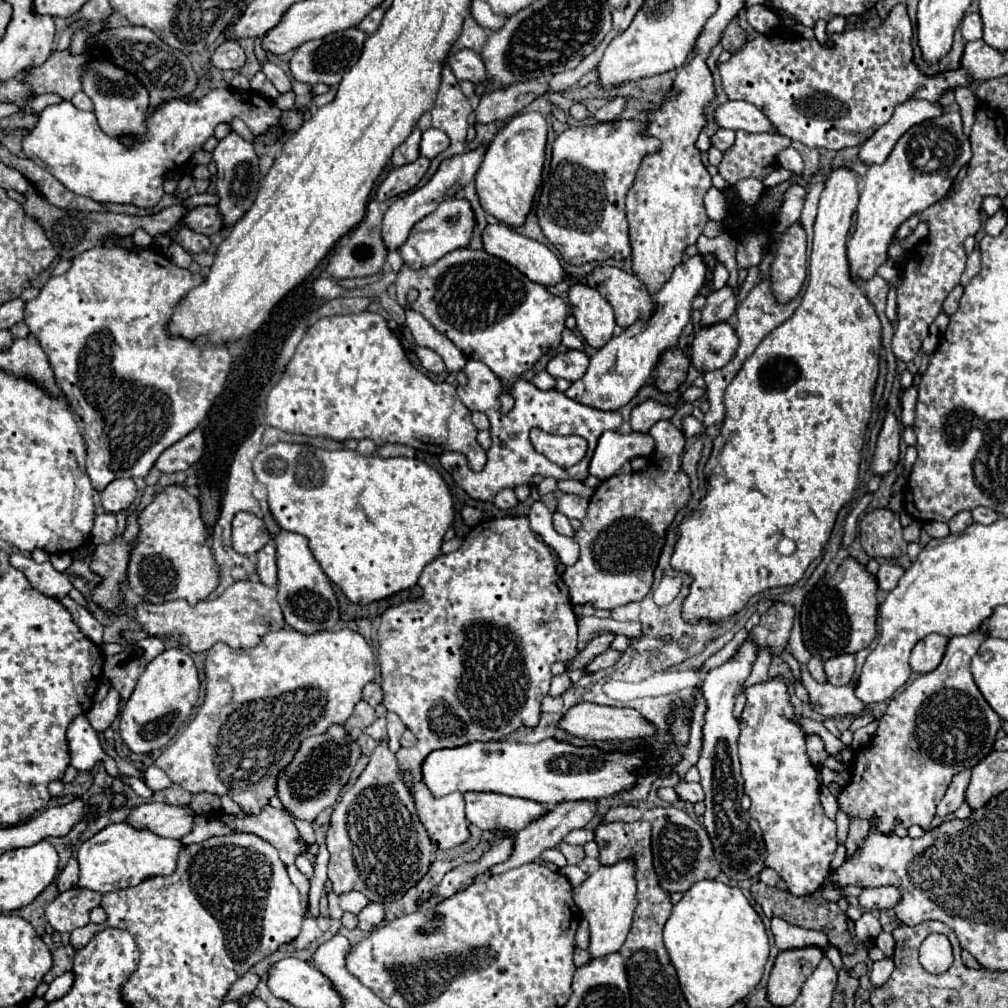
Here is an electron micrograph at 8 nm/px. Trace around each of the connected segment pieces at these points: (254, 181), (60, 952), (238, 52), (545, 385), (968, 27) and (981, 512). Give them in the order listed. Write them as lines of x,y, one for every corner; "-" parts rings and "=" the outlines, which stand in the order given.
234,131
224,137
216,149
212,151
212,159
216,163
216,195
218,195
218,215
224,221
224,233
230,231
230,227
244,217
244,213
252,207
258,187
260,187
260,169
258,169
258,155
254,153
252,143
244,141
=
62,945
62,947
58,947
58,949
52,953
54,965
52,965
52,969
44,975
44,981
46,981
46,983
52,983
52,981
54,981
56,977
60,977
62,973
72,971
74,953
76,953
76,949
74,949
72,945
=
224,41
214,53
212,53
212,65
218,69
232,69
238,71
244,65
246,57
242,47
235,41
=
540,371
540,373
534,375
532,383
534,383
538,389
554,389
554,383
556,383
556,381
554,381
550,375
546,375
546,371
=
966,13
960,25
964,41
976,41
982,37
982,19
978,13
=
976,507
976,509
972,511
972,517
974,517
976,523
990,525
990,523
994,523
994,521
998,519
998,513
992,511
992,509
988,509
988,507

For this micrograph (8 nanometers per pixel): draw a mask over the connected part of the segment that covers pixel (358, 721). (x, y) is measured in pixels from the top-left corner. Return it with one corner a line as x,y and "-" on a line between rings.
360,701
354,709
354,715
348,719
350,727
358,727
358,729
366,729
368,725
372,725
376,721
376,713
374,707
370,707
366,701

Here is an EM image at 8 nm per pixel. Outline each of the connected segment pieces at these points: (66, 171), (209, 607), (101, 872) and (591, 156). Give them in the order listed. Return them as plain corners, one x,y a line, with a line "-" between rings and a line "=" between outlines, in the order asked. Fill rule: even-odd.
212,89
208,95
204,95
198,101
184,101
184,99
172,99
162,103
154,113
148,115
146,127
148,133
136,141
136,143
122,143
120,139
108,137
100,127
90,111
76,109
70,101
60,101
56,105
48,105
38,115
38,123
22,137
22,151
28,159
50,171
62,185
66,185
70,191
90,197
100,203
132,203
138,207
154,207
162,195
162,181
168,171
172,171
176,165
184,165
194,151
200,151
208,137
214,135
214,129
218,123
230,123
234,117
242,119
252,135
262,135
270,127
280,125
282,111
266,97
258,95
256,91
238,91
238,89
=
236,581
230,585
220,597
204,599
196,605
188,605
184,599
168,601
162,605
142,603
136,607
136,621
150,635
158,635
162,639
172,639
194,653
208,651
214,643
222,641
234,649
256,647
262,637
270,631
280,631
286,627
282,609
276,601
276,587
268,587
260,581
=
112,823
88,841
84,841
78,849
80,861
80,887
108,893
116,889
124,889
130,885
140,885
144,879
156,875
170,875
176,869
176,859
182,849
182,841
158,837
148,829
136,829
130,823
=
620,119
588,127
570,127
552,145
552,163
542,187
536,215
548,241
570,265
592,261
622,261
632,255
628,221
624,211
626,193
646,155
660,151
660,141
646,133
648,123

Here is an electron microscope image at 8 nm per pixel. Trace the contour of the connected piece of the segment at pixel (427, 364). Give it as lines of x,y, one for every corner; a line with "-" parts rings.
416,347
416,355
418,355
418,359
420,359
420,363
422,363
422,367
424,367
426,371
432,371
432,373
442,373
442,371
446,369
446,367
444,367
442,357
440,357
436,351
432,351
432,349

